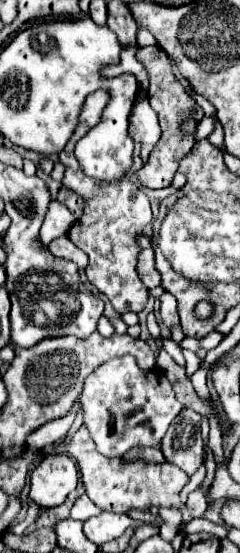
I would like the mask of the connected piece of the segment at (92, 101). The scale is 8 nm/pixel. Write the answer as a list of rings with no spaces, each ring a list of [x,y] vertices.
[[[99,89],[87,97],[83,111],[79,115],[79,125],[77,125],[73,137],[67,141],[65,149],[59,153],[59,159],[67,167],[63,185],[71,187],[81,199],[85,199],[83,215],[81,215],[81,219],[77,219],[71,225],[71,229],[67,231],[67,237],[89,255],[89,265],[85,267],[87,279],[103,295],[107,295],[113,309],[121,315],[125,311],[139,313],[149,299],[149,291],[143,285],[143,281],[139,279],[139,273],[135,271],[135,261],[137,261],[137,255],[141,249],[135,243],[135,235],[143,231],[143,227],[153,219],[153,215],[151,215],[151,205],[149,205],[147,195],[127,175],[121,175],[119,179],[111,179],[111,181],[98,180],[89,177],[89,175],[83,175],[83,169],[73,155],[77,141],[91,127],[95,127],[101,121],[101,115],[107,107],[107,101],[109,101],[109,93],[105,89]]]

